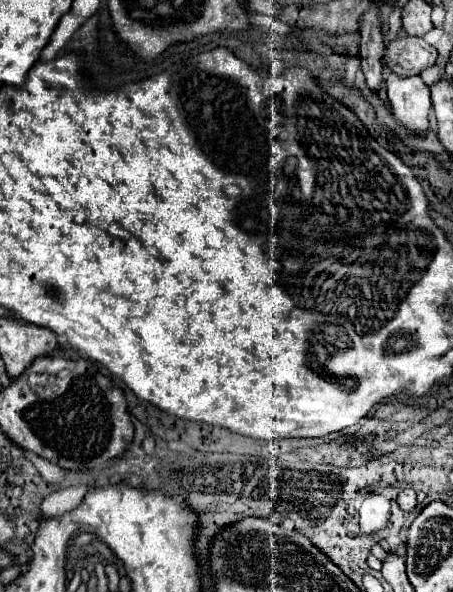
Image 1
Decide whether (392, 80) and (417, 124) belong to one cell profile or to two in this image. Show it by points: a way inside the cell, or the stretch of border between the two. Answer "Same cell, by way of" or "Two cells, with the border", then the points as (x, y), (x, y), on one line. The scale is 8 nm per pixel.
Same cell, by way of (406, 114)

